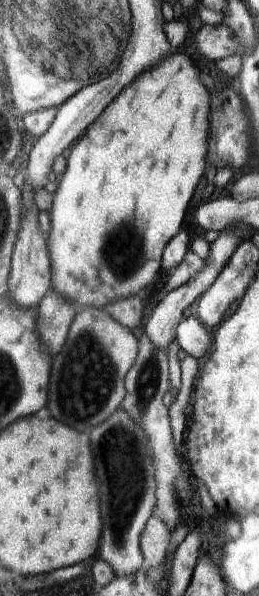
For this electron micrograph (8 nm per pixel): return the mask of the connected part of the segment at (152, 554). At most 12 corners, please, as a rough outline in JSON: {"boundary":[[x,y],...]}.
{"boundary":[[153,514],[140,537],[145,567],[167,562],[171,532]]}

